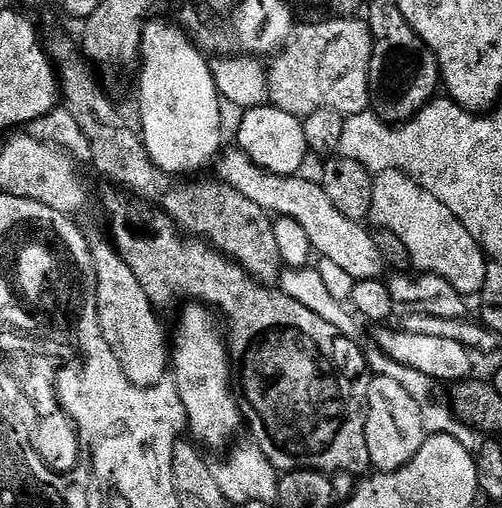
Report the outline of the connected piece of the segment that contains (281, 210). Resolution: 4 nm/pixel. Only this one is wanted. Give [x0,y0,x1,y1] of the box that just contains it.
[215,149,385,281]

